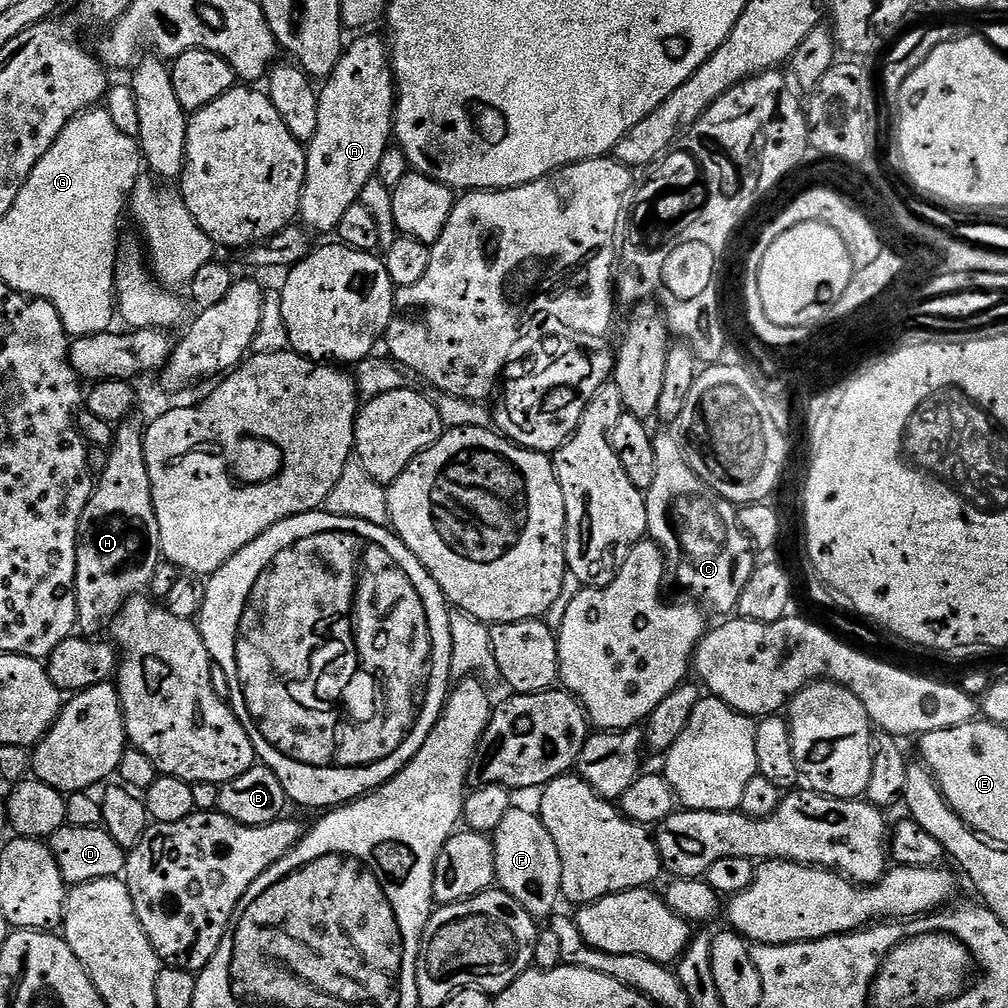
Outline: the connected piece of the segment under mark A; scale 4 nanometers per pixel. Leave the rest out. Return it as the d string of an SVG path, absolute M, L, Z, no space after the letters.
M360 34L356 41L349 43L340 55L338 66L323 81L324 89L318 95L318 130L312 140L307 141L306 178L300 199L300 215L305 229L316 232L335 233L342 222L342 214L350 210L360 199L362 186L370 182L378 170L378 161L390 146L394 136L396 119L396 82L392 75L390 48L376 36Z

